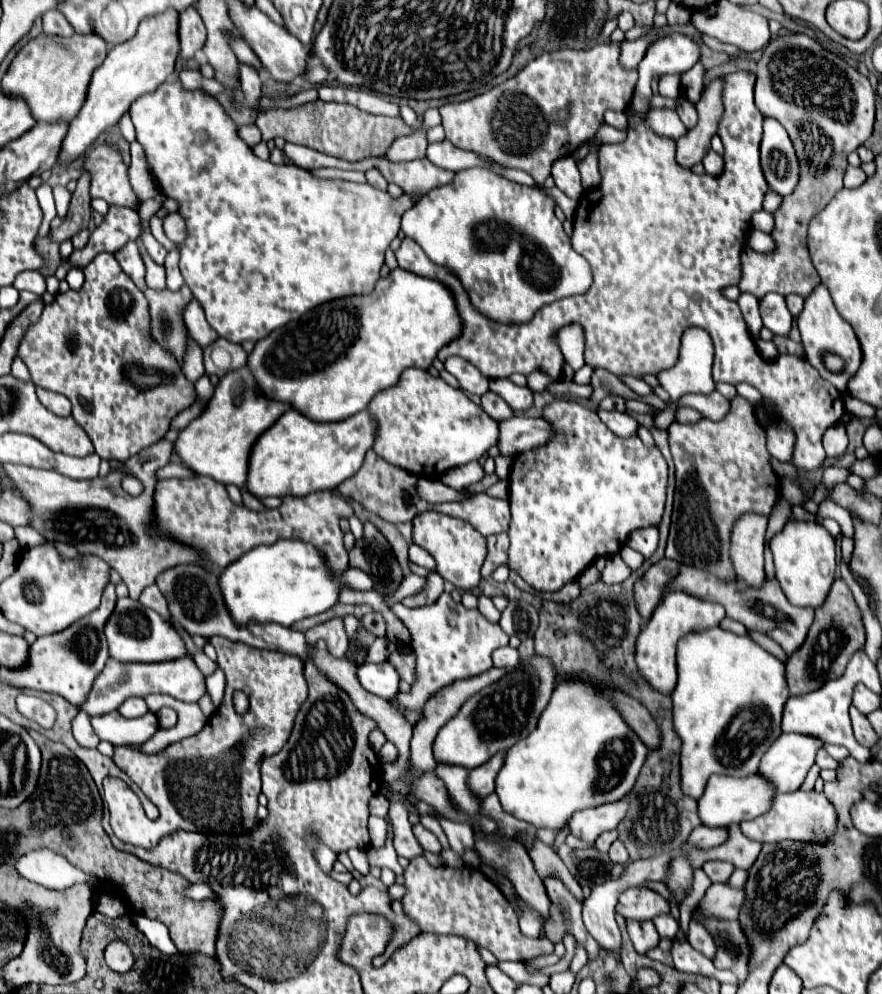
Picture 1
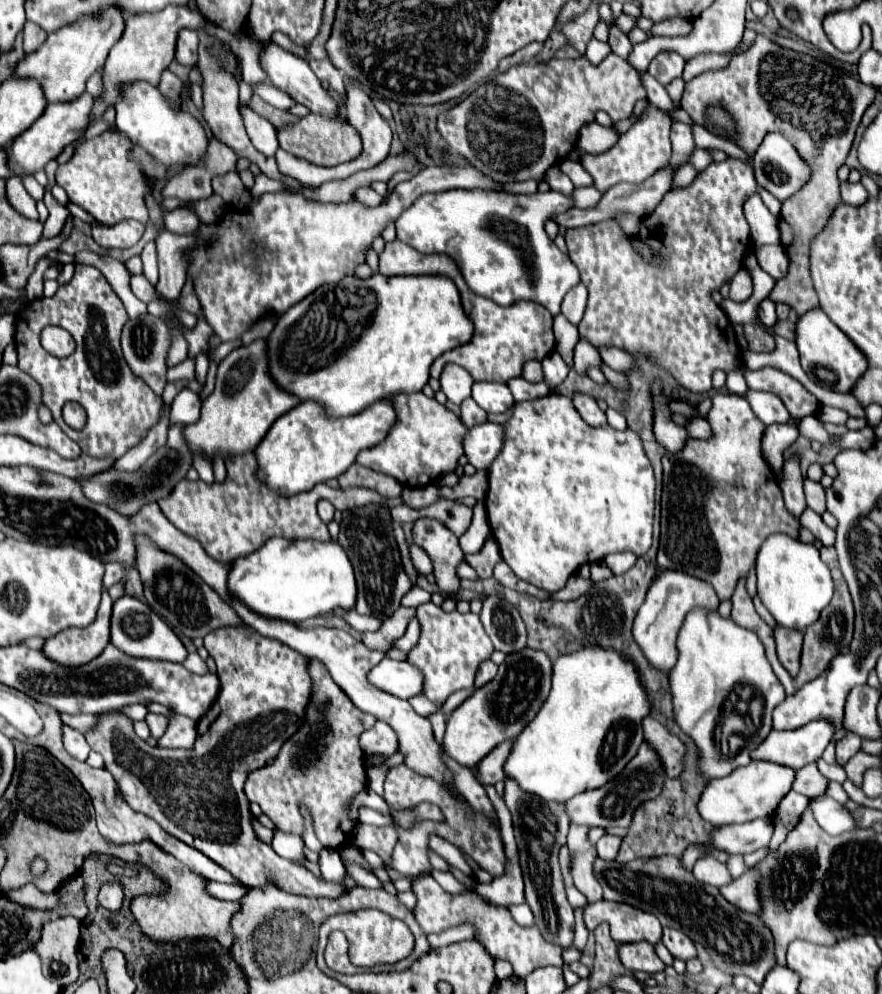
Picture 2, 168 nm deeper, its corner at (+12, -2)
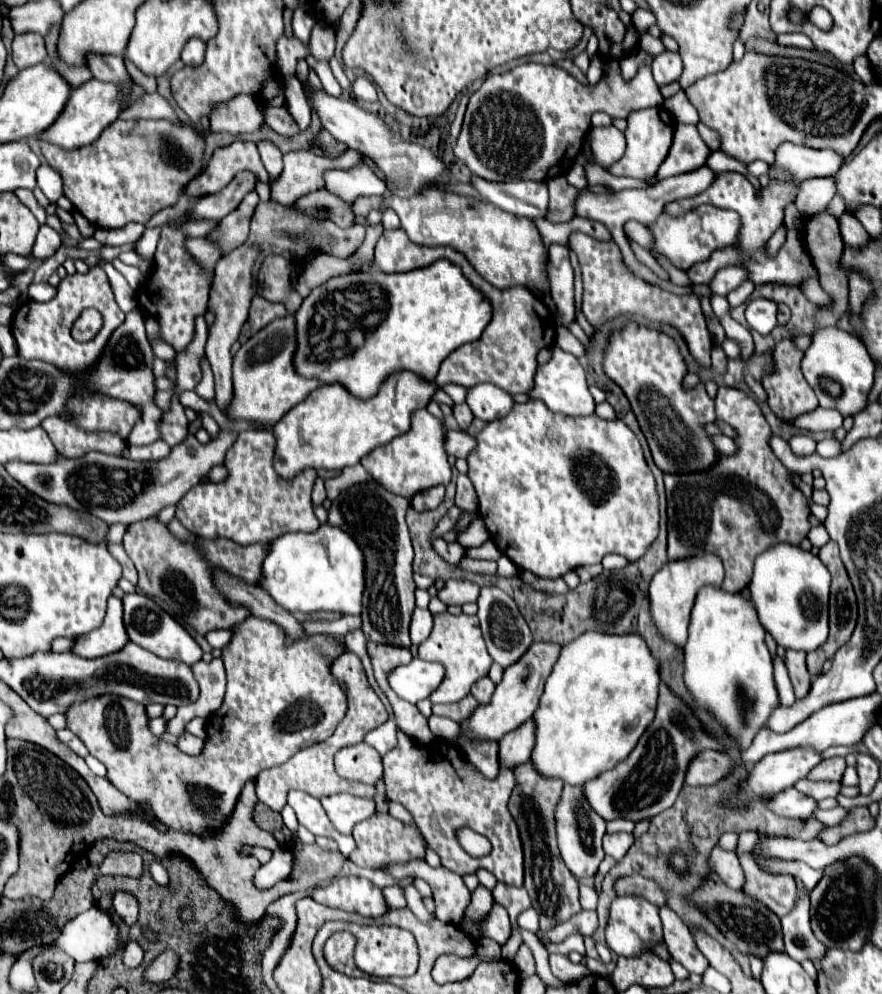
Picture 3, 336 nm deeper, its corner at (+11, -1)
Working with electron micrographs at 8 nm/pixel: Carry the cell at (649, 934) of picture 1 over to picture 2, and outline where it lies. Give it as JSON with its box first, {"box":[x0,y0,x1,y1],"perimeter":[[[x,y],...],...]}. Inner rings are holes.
{"box":[618,942,664,974],"perimeter":[[[624,942],[624,946],[618,946],[618,952],[622,964],[632,972],[644,970],[654,974],[664,970],[664,962],[656,956],[654,946],[648,946],[648,942]]]}

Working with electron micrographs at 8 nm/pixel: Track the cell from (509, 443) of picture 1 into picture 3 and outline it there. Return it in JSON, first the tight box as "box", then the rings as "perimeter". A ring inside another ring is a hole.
{"box":[445,431,475,457],"perimeter":[[[445,431],[445,451],[447,455],[467,457],[475,447],[475,439],[465,431]]]}

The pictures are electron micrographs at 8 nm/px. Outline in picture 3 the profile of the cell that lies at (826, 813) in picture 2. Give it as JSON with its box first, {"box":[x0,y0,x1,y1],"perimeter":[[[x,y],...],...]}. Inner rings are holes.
{"box":[765,789,817,819],"perimeter":[[[783,789],[777,797],[773,797],[773,801],[769,801],[769,805],[765,805],[767,809],[771,809],[773,813],[777,813],[779,817],[793,817],[793,819],[807,819],[817,807],[817,803],[811,797],[805,797],[803,793],[799,793],[797,789]]]}

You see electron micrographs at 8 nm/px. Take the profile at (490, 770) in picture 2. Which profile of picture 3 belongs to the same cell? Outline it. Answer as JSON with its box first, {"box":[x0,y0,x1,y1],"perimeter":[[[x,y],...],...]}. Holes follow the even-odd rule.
{"box":[499,719,535,767],"perimeter":[[[533,719],[525,721],[525,725],[519,725],[513,729],[513,733],[507,733],[499,741],[499,763],[503,767],[517,767],[519,763],[529,761],[535,741],[535,725]]]}

